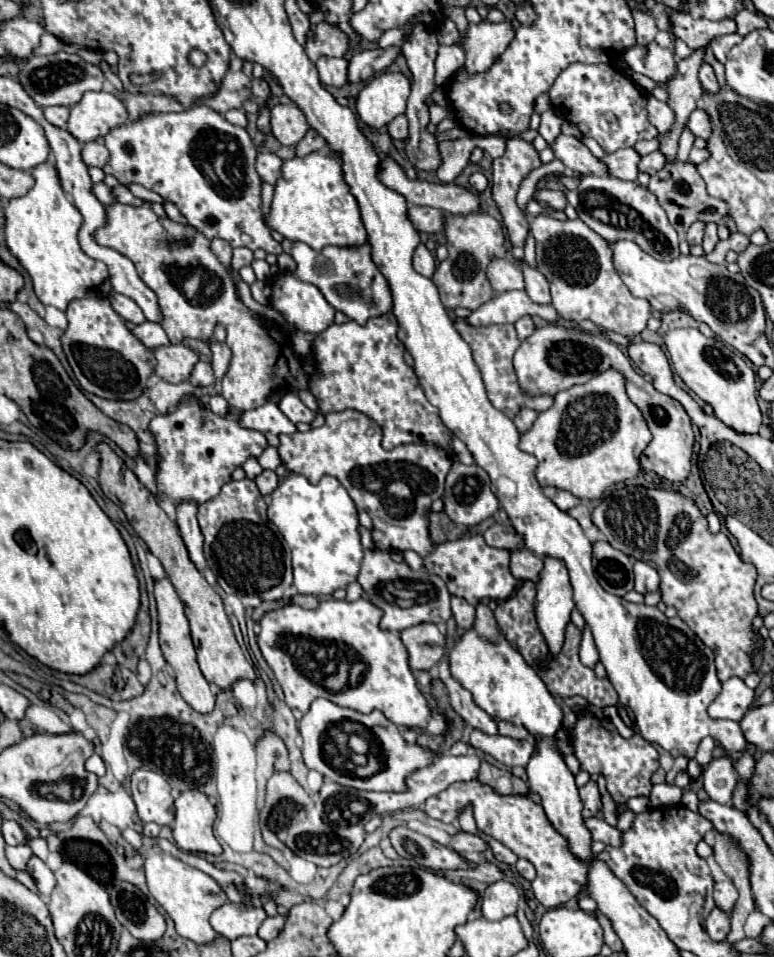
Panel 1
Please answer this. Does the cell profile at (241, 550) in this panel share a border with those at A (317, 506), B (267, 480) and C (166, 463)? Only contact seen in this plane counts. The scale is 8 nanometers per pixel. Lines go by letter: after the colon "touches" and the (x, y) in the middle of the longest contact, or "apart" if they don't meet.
A: touches (286, 545)
B: touches (257, 487)
C: touches (216, 494)

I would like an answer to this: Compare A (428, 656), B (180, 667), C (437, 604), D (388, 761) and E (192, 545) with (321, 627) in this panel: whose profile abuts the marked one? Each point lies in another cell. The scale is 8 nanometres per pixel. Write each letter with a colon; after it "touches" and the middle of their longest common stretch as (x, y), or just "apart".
A: touches (407, 653)
B: apart
C: touches (381, 616)
D: touches (355, 710)
E: apart

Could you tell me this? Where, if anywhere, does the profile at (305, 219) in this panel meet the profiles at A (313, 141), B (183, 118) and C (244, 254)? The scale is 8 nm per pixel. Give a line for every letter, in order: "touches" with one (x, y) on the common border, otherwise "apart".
A: touches (309, 153)
B: touches (266, 225)
C: apart

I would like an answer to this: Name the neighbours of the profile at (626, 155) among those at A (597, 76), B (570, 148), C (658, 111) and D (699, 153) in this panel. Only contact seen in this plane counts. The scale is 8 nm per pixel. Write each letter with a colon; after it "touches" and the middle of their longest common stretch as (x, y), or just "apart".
A: touches (619, 149)
B: touches (604, 167)
C: apart
D: apart

